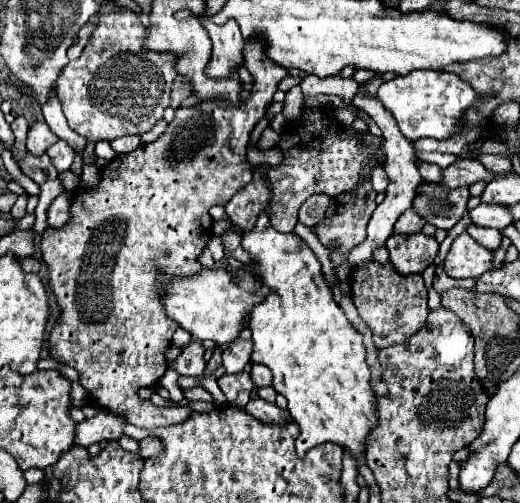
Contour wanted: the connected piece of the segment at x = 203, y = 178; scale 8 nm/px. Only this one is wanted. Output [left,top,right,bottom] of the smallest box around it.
[40,41,288,429]

